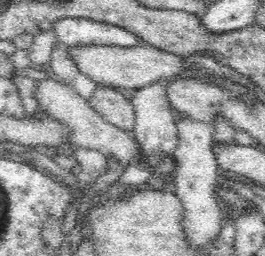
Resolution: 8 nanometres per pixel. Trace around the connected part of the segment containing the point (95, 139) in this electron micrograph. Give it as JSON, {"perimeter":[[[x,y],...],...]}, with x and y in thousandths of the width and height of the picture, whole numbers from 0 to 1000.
{"perimeter":[[[211,301],[143,313],[136,391],[143,398],[143,441],[208,461],[257,500],[260,559],[306,578],[328,578],[381,594],[396,613],[426,613],[475,656],[525,613],[532,582],[517,566],[498,520],[442,500],[411,480],[389,449],[366,441],[325,383],[313,383],[291,355],[253,324],[219,313]]]}

